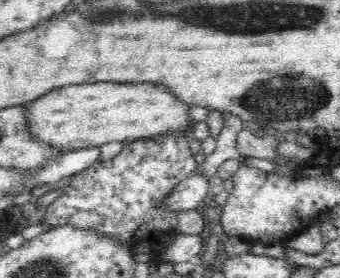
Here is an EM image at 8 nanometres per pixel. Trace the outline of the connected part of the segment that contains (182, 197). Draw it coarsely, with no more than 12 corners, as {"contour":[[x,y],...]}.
{"contour":[[206,155],[195,157],[197,172],[167,195],[166,210],[201,209],[213,181],[201,172]]}

